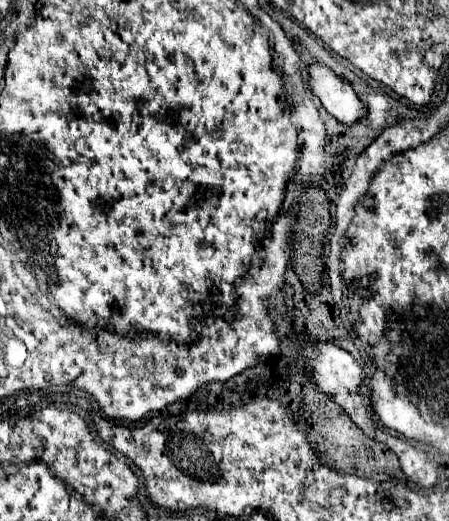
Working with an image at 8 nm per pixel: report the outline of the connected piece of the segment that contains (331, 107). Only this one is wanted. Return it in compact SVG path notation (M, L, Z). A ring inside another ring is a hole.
M315 60L307 66L307 72L311 92L319 96L323 108L329 114L333 114L339 122L355 124L367 114L363 102L357 98L351 84L341 76L337 76L331 68Z

